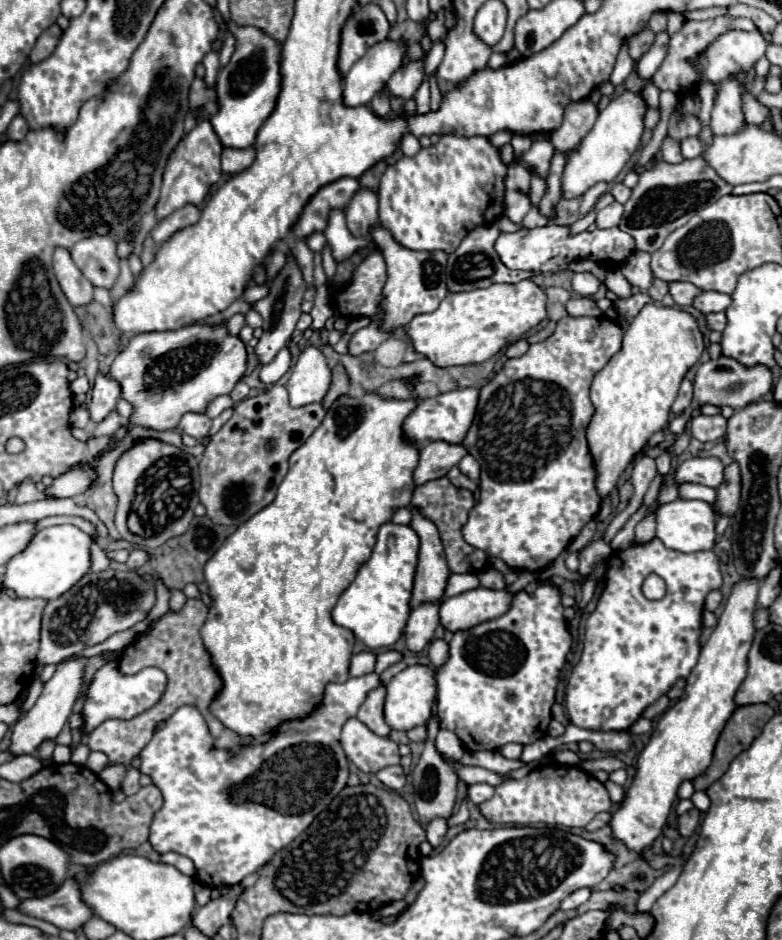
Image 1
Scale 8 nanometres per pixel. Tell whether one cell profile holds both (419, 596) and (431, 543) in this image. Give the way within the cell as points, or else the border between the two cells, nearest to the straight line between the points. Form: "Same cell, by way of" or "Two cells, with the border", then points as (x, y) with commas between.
Same cell, by way of (428, 570)

